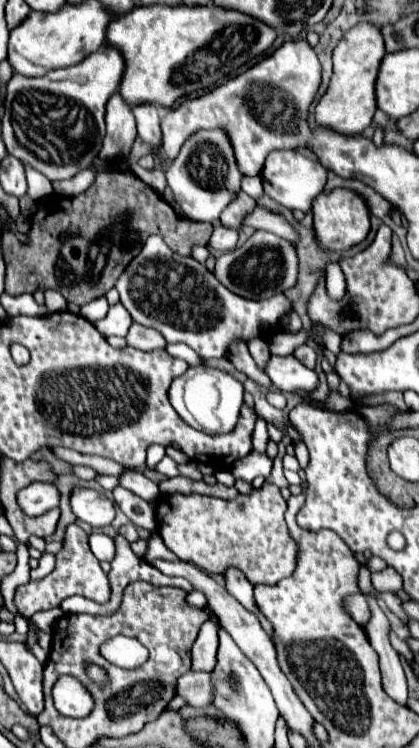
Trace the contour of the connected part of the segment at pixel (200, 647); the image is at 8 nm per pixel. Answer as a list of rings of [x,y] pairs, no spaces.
[[[206,621],[200,629],[200,635],[192,647],[192,669],[194,671],[212,671],[216,667],[218,653],[218,623]]]

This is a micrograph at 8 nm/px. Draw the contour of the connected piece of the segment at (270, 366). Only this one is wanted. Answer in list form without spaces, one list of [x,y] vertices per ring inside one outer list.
[[[272,355],[264,367],[264,373],[280,391],[294,393],[296,389],[304,389],[308,393],[318,385],[318,375],[312,369],[304,367],[294,355]]]

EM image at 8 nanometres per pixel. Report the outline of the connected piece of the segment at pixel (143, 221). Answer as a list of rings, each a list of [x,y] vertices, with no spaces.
[[[106,171],[98,173],[94,185],[76,197],[50,195],[42,199],[38,213],[32,215],[28,235],[28,245],[22,245],[12,231],[6,231],[2,237],[6,293],[22,295],[38,289],[56,289],[66,301],[86,305],[116,285],[122,271],[140,253],[150,235],[160,235],[174,253],[190,257],[194,245],[208,243],[212,225],[178,217],[154,189],[132,171]]]

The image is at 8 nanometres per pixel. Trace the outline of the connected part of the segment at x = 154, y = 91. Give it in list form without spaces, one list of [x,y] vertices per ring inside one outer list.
[[[212,3],[196,7],[138,7],[114,17],[106,33],[106,41],[118,47],[126,59],[126,71],[118,91],[132,107],[142,103],[142,99],[172,107],[182,95],[214,87],[226,75],[270,49],[274,39],[276,31],[260,19]]]

